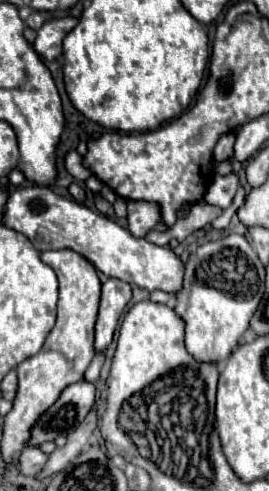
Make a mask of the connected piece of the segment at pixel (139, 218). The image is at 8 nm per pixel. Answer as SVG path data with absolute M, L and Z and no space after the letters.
M128 201L128 231L134 237L144 237L160 221L160 209L156 203Z

